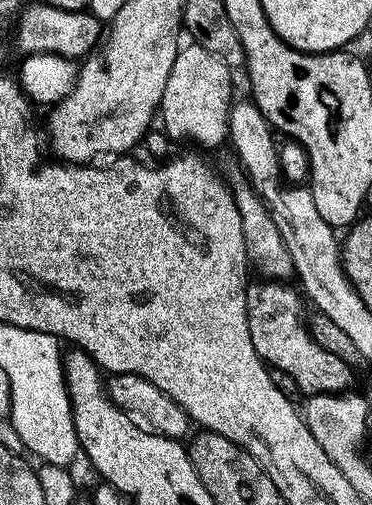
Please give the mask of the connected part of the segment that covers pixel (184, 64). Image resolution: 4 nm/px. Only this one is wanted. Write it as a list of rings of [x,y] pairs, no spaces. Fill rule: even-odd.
[[[194,42],[181,46],[176,52],[174,69],[164,90],[167,102],[169,104],[172,102],[172,107],[165,106],[162,111],[165,123],[163,126],[167,134],[172,137],[189,135],[192,139],[223,140],[230,110],[228,75],[230,69],[221,59],[214,57],[214,53],[206,53],[206,49],[202,49]]]

